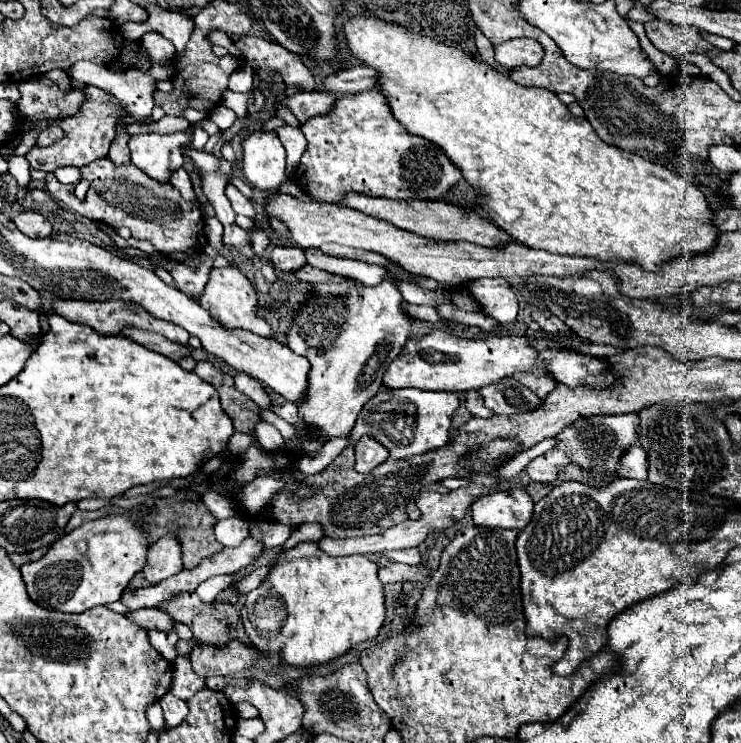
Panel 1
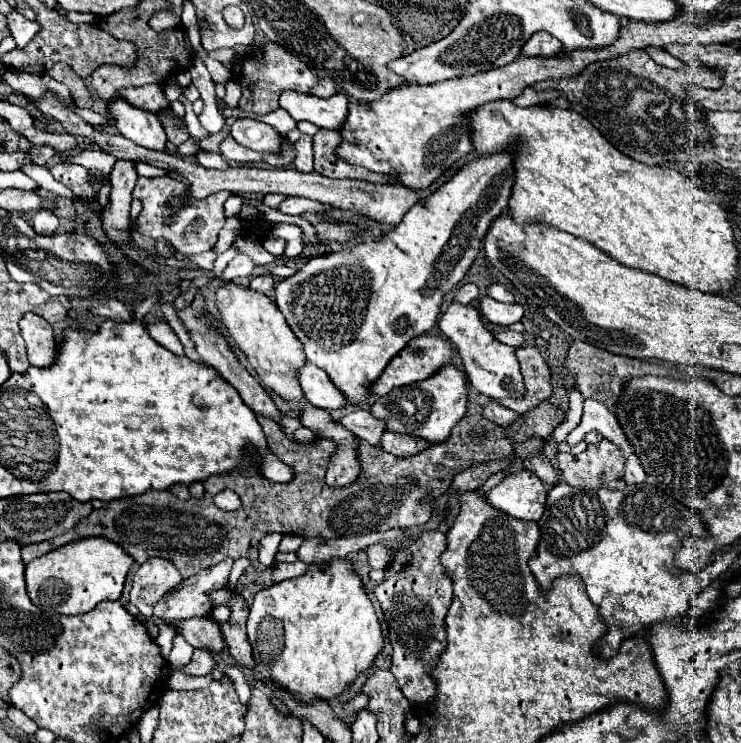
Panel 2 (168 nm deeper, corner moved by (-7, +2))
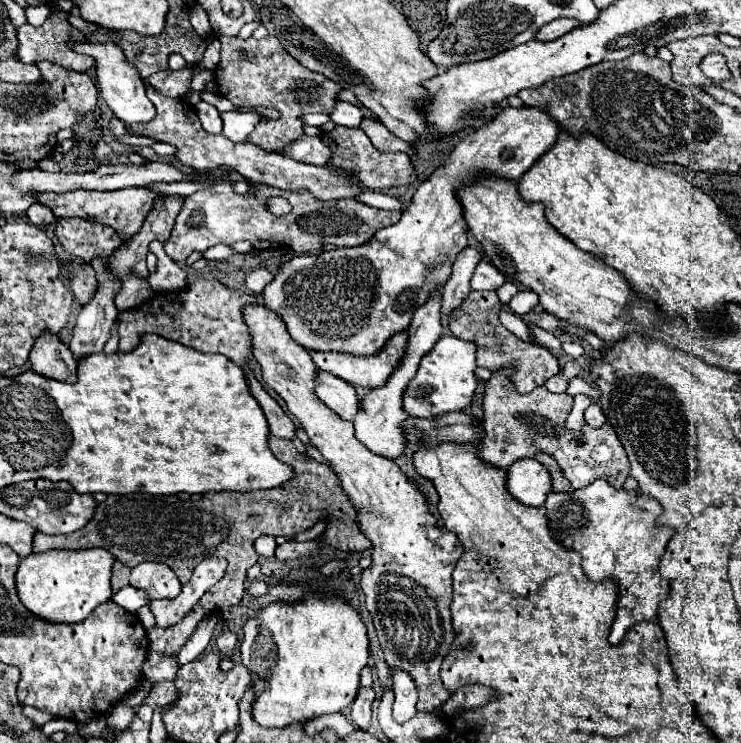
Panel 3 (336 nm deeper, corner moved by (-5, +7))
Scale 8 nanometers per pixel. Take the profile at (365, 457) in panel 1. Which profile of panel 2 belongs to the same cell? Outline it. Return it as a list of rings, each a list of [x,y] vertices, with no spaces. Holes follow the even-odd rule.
[[[386,431],[382,437],[382,449],[386,449],[392,455],[398,457],[410,457],[410,455],[418,455],[422,449],[428,449],[432,443],[426,439],[418,439],[418,437],[410,437],[410,435],[402,435],[402,433],[392,433]]]

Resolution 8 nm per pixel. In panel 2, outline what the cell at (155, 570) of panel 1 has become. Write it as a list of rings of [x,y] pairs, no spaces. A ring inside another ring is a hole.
[[[154,557],[140,565],[134,575],[130,589],[130,603],[140,609],[140,615],[146,617],[146,629],[152,639],[158,637],[158,625],[152,621],[152,607],[176,585],[180,585],[182,575],[172,565],[172,561]]]

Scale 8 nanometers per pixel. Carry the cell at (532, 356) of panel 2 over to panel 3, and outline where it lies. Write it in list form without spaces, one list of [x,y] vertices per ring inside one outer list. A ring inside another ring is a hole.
[[[504,368],[504,372],[494,372],[486,382],[482,402],[486,436],[480,444],[480,460],[506,470],[520,458],[532,458],[536,452],[546,452],[558,462],[572,488],[584,488],[598,478],[608,480],[614,488],[622,488],[630,472],[624,446],[620,444],[614,428],[610,424],[596,430],[584,426],[582,444],[576,444],[572,434],[564,428],[564,420],[572,410],[574,398],[566,392],[552,394],[546,386],[534,388],[530,394],[520,394],[516,392],[516,384],[512,384],[512,372],[514,368]]]

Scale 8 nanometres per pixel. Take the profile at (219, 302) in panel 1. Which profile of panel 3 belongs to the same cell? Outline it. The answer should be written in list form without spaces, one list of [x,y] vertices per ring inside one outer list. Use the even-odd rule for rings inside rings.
[[[258,298],[256,304],[244,306],[244,324],[248,324],[254,358],[262,368],[264,382],[286,402],[290,414],[302,424],[310,442],[328,460],[332,472],[338,476],[340,488],[350,496],[352,504],[360,512],[358,514],[360,530],[372,542],[372,566],[362,572],[362,582],[360,582],[364,596],[366,596],[366,608],[372,614],[374,628],[376,628],[376,634],[378,634],[378,640],[384,650],[388,666],[400,668],[402,672],[410,674],[410,678],[414,680],[414,684],[418,688],[416,708],[420,712],[432,712],[450,698],[450,692],[444,688],[444,684],[440,680],[440,664],[442,664],[444,656],[448,654],[448,648],[454,640],[454,628],[452,628],[452,618],[450,618],[452,570],[454,570],[458,558],[462,556],[462,544],[446,528],[436,528],[436,518],[430,516],[426,498],[418,492],[418,488],[414,488],[408,482],[406,474],[398,468],[398,464],[394,460],[388,460],[380,454],[370,452],[354,436],[354,424],[336,416],[314,394],[316,364],[312,362],[310,354],[288,336],[288,330],[284,328],[284,322],[276,316],[276,312],[268,312],[268,308],[264,308],[262,300]]]

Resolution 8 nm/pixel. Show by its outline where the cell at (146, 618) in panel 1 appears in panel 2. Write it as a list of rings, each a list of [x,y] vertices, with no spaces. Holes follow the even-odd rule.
[[[194,617],[190,621],[182,621],[178,629],[182,629],[186,641],[196,649],[208,649],[212,653],[220,653],[226,649],[226,641],[220,627],[210,619]]]

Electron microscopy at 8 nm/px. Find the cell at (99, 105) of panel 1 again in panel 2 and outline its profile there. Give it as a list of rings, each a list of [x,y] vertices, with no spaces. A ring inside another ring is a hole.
[[[142,85],[142,87],[128,87],[118,93],[120,97],[126,97],[132,105],[138,105],[138,109],[146,109],[156,113],[158,109],[166,109],[170,103],[164,97],[164,91],[160,85]]]

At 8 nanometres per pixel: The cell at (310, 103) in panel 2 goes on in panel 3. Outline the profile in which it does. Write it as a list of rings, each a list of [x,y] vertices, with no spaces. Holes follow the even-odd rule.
[[[338,100],[336,102],[336,108],[332,110],[330,114],[330,120],[338,126],[348,126],[348,128],[358,128],[360,126],[360,120],[362,120],[362,112],[354,106],[354,104],[348,104],[348,102],[342,102]]]

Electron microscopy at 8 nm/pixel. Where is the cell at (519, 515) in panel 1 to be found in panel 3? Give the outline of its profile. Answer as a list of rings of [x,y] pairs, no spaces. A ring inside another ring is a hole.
[[[522,458],[506,470],[506,490],[526,506],[542,506],[552,492],[548,470],[534,458]]]

